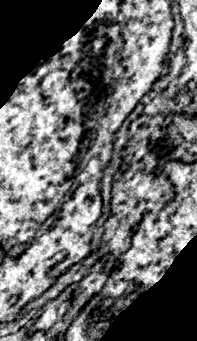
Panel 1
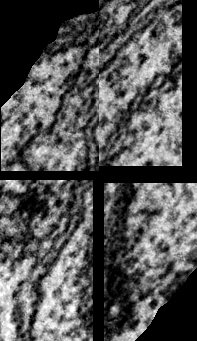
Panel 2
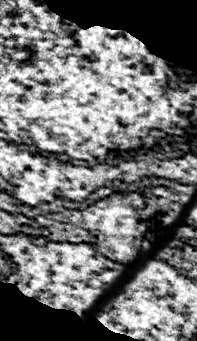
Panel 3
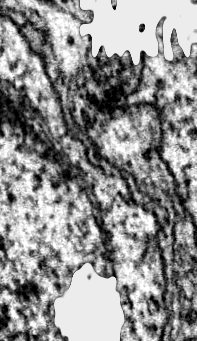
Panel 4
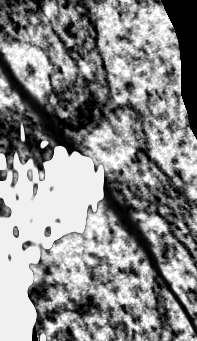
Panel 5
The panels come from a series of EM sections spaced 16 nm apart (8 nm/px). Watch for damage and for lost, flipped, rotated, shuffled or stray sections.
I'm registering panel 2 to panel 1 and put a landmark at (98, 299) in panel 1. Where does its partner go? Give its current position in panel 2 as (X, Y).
(90, 42)

